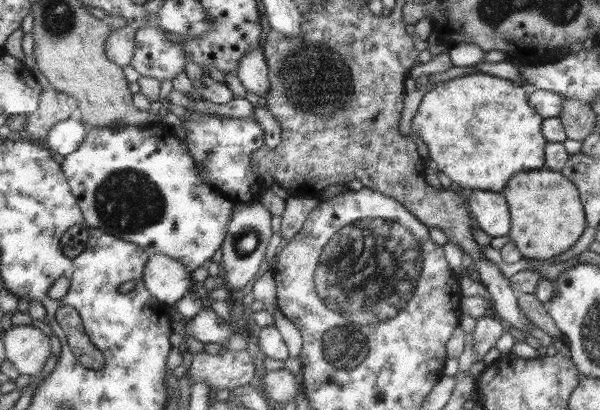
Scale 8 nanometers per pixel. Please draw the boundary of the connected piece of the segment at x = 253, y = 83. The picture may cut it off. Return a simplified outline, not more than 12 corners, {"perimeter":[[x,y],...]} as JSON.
{"perimeter":[[261,46],[239,59],[236,76],[247,92],[264,98],[268,70]]}

